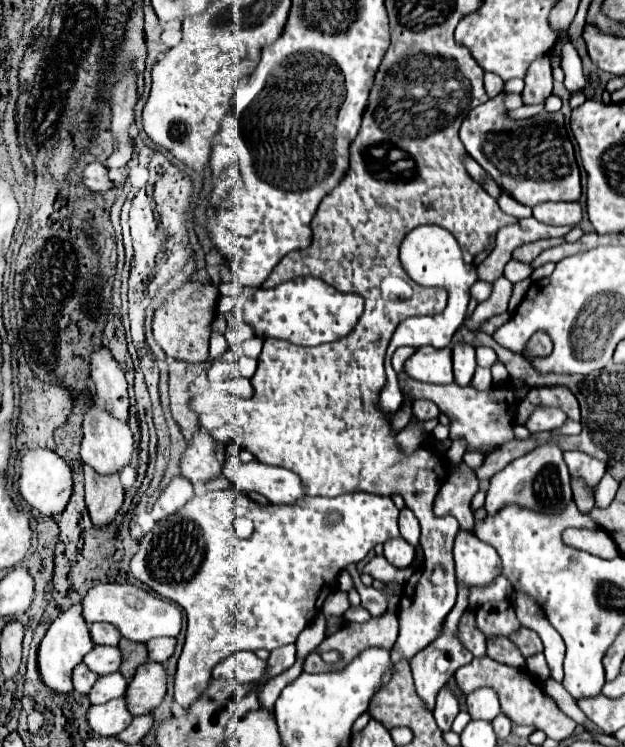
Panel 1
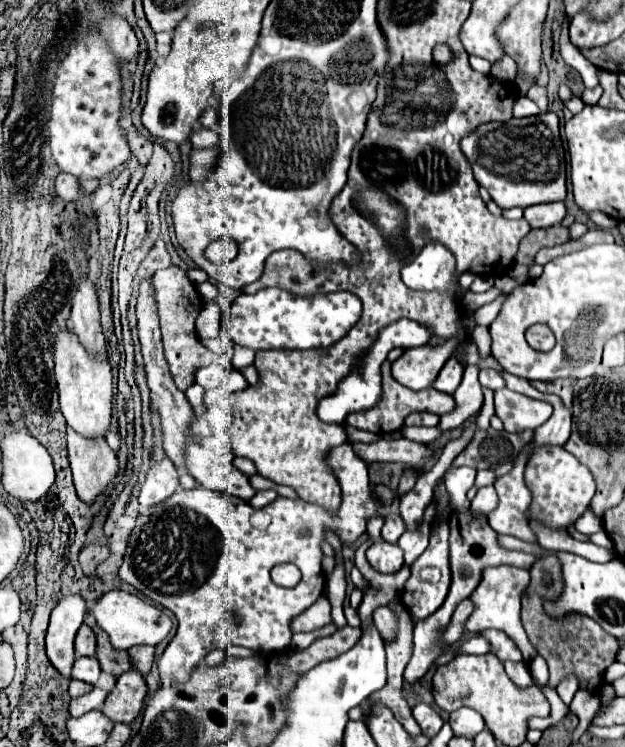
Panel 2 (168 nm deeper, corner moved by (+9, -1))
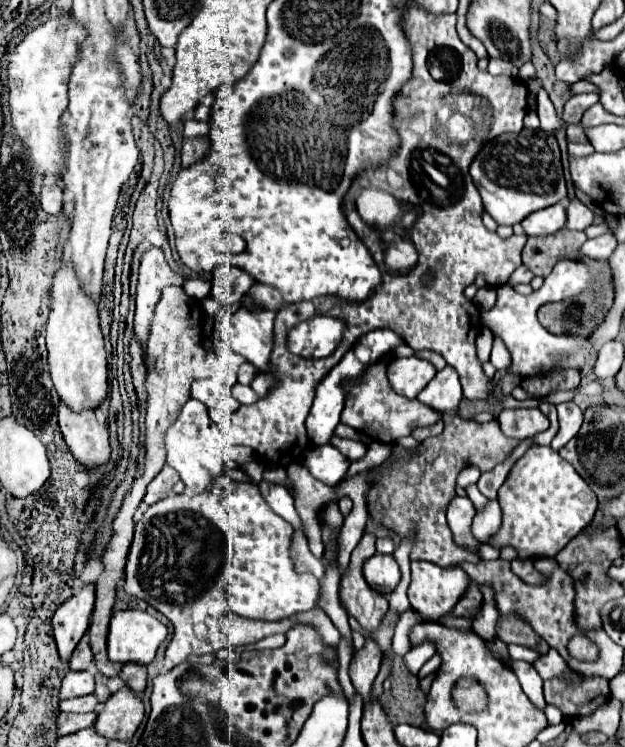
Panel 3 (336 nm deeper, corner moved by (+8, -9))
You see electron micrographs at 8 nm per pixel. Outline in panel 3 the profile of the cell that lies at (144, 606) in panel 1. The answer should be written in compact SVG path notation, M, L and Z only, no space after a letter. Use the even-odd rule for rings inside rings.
M115 611L109 637L107 651L113 663L141 663L149 665L155 659L157 647L165 641L167 627L151 617L145 611Z

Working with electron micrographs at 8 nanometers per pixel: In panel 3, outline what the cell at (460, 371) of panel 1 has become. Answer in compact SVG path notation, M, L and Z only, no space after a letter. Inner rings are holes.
M445 367L443 371L437 371L431 383L417 395L417 401L425 403L427 407L435 407L441 413L457 411L461 399L463 399L461 383L453 367Z

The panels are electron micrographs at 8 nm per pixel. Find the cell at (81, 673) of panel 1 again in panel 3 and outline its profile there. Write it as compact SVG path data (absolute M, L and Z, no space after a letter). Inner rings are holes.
M85 695L85 697L75 697L75 699L61 701L61 711L89 713L89 711L97 711L97 705L99 705L99 701L95 699L95 695Z

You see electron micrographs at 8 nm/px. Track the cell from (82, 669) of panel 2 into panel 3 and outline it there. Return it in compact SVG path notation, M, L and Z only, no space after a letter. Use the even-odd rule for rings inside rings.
M69 671L61 683L59 691L59 701L63 699L73 699L73 697L83 697L95 691L95 681L89 671Z

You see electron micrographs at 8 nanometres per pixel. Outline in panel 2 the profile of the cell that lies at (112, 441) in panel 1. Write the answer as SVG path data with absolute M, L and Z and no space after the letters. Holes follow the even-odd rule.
M72 331L56 335L54 373L60 397L60 411L66 423L86 439L106 439L112 433L112 373L108 361L92 359Z

